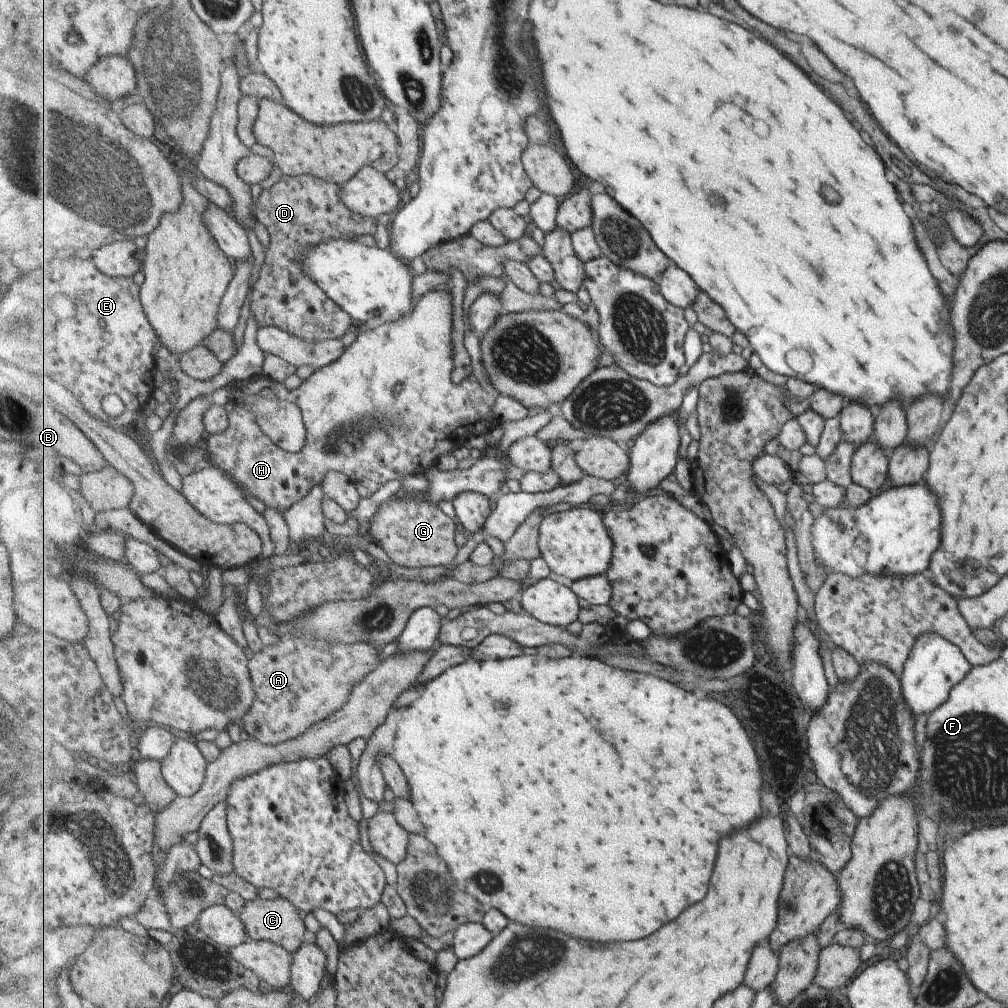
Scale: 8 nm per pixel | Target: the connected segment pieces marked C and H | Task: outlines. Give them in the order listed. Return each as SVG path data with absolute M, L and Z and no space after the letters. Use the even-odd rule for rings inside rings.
M257 897L246 902L240 918L252 940L274 942L294 955L308 929L305 918L301 919L297 911L297 906L285 897Z
M435 289L431 292L428 292L422 298L419 299L416 309L413 310L413 314L409 314L407 318L401 318L399 322L386 322L384 325L373 324L372 326L366 327L363 330L358 330L357 338L354 343L349 345L346 348L346 351L343 353L343 356L332 362L329 366L325 368L320 368L315 370L315 372L305 380L302 380L301 384L291 390L287 390L284 386L285 384L277 384L277 381L271 380L270 376L265 374L259 374L253 376L245 386L241 387L242 393L247 397L249 395L250 399L246 398L246 406L241 405L241 403L235 404L235 409L229 413L229 428L227 432L223 434L208 434L204 439L204 446L209 452L210 464L219 466L221 470L225 470L229 475L232 475L236 479L236 482L239 482L241 486L244 487L244 490L248 492L249 495L252 495L260 499L265 507L274 508L277 512L280 512L282 515L286 510L289 510L296 502L303 500L310 492L313 490L313 487L316 485L315 482L322 482L325 478L325 470L329 472L329 466L337 466L337 462L333 462L333 458L339 460L343 458L343 455L351 456L355 454L357 450L357 458L361 458L361 470L349 470L349 466L341 466L341 472L347 472L347 474L357 474L357 478L369 478L379 485L385 484L386 482L402 479L409 474L424 474L426 471L429 471L431 467L437 466L440 458L452 454L457 446L457 430L459 430L459 436L467 434L467 432L473 432L471 426L477 426L477 422L493 422L493 406L496 403L496 396L492 395L491 392L485 392L486 388L481 386L481 382L475 378L473 374L468 374L460 383L455 384L451 380L451 372L453 372L453 340L451 340L451 331L453 330L452 315L453 312L453 298L451 296L450 289ZM252 396L260 396L263 399L269 400L287 400L297 404L303 412L305 424L305 439L306 443L304 449L301 452L293 453L291 451L286 451L282 449L279 445L274 443L272 439L264 433L264 430L261 430L259 424L257 424L256 414L254 413L254 403L257 401L252 400ZM312 470L321 470L317 472L317 478L313 476Z

